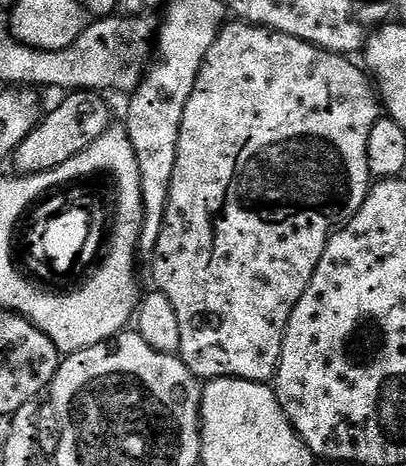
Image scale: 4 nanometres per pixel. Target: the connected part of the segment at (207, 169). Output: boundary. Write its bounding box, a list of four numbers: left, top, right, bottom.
[152,21,380,384]

